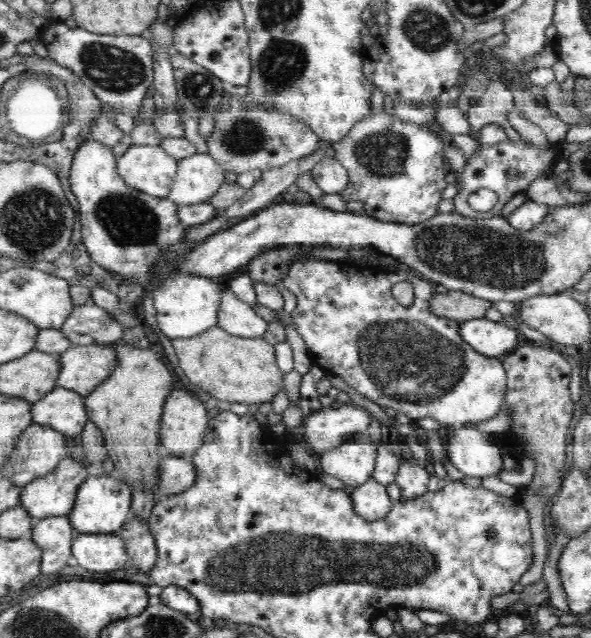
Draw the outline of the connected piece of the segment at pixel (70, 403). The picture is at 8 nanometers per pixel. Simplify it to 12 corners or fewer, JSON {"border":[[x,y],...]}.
{"border":[[58,385],[32,403],[34,423],[67,444],[89,421],[85,396]]}

